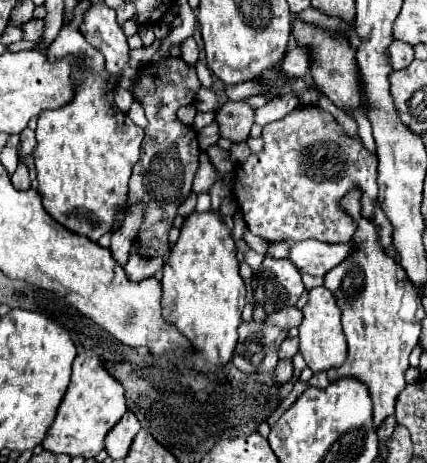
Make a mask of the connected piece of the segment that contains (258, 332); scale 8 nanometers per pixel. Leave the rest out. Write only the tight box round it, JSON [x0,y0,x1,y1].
[233,307,303,373]

